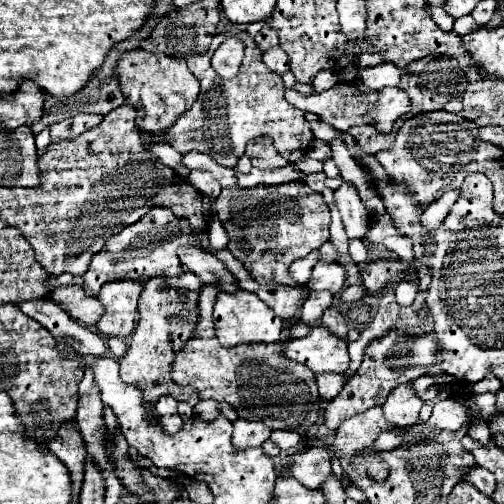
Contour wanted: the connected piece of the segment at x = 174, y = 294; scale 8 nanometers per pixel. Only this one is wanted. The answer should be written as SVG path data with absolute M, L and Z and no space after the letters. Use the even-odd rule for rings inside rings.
M183 272L177 278L157 276L149 280L141 292L139 322L135 334L131 336L131 346L127 350L127 356L119 360L119 366L123 372L121 378L127 378L131 384L141 388L149 404L155 404L161 394L169 394L175 400L189 402L193 406L199 402L195 390L175 386L175 382L169 376L171 356L175 356L175 352L183 348L183 340L187 340L187 336L191 336L195 328L195 316L197 316L195 304L197 304L199 288L201 288L199 278L193 272Z

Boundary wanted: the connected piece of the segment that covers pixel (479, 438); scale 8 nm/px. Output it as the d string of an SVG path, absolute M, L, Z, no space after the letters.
M475 418L475 420L471 422L471 426L469 426L469 436L471 436L475 442L479 442L481 446L487 446L487 444L491 442L491 430L489 430L489 426L487 426L485 420L479 420L479 418Z

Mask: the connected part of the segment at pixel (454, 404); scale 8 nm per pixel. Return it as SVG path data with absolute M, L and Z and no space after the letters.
M445 398L445 400L435 402L433 414L431 414L427 424L419 422L419 424L415 424L411 428L415 428L415 432L421 432L423 428L457 430L465 422L469 422L469 408L461 400L457 400L457 398Z

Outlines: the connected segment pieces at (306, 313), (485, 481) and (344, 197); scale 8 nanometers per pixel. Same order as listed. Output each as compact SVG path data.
M309 292L307 302L303 304L303 322L307 324L315 324L317 320L321 320L323 308L329 308L333 304L333 294L331 292Z
M473 468L467 476L465 476L465 480L467 482L471 482L479 492L483 492L485 496L493 496L493 492L495 492L495 476L493 474L489 474L487 470L483 470L483 468Z
M343 184L335 192L335 204L343 216L347 236L363 240L363 236L369 232L369 226L371 226L371 214L363 206L355 188L351 188L349 184Z

